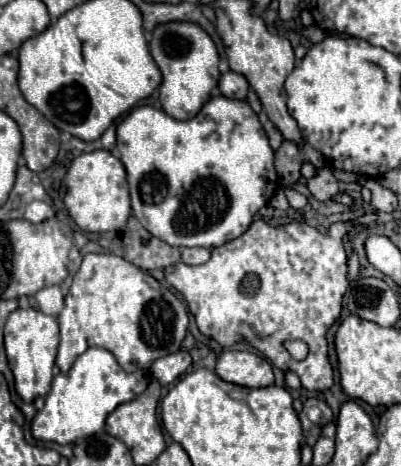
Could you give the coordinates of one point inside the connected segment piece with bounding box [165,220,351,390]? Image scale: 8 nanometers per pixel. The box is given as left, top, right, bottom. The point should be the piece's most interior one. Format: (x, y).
(269, 285)

